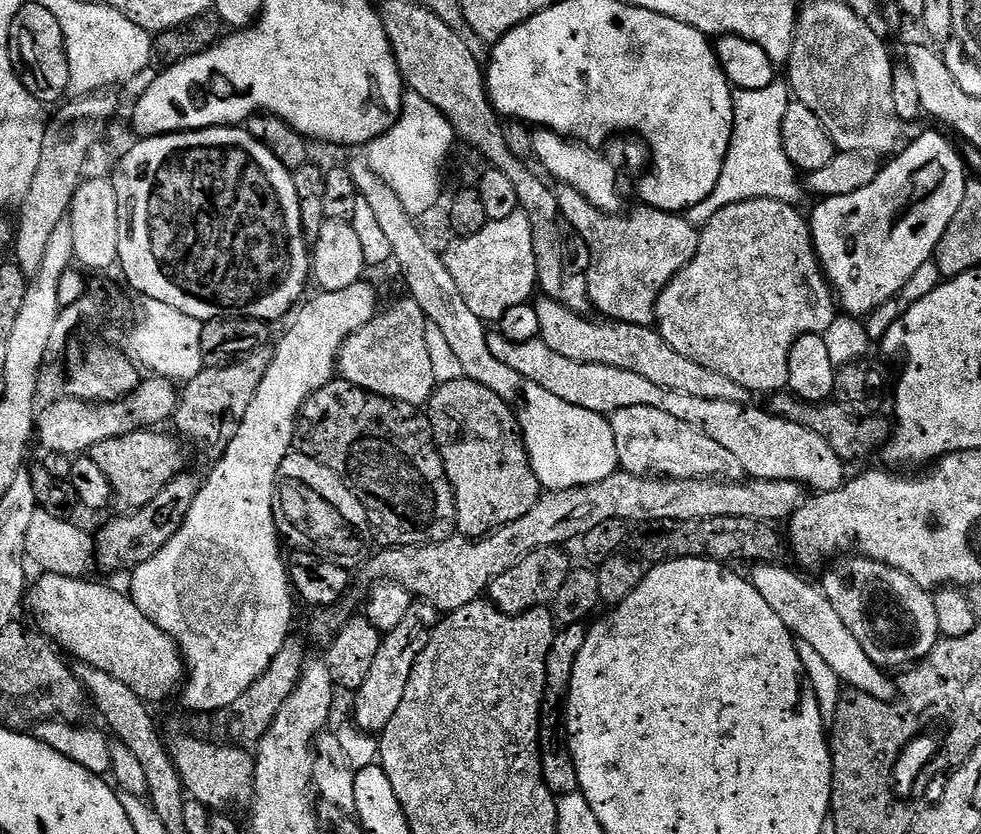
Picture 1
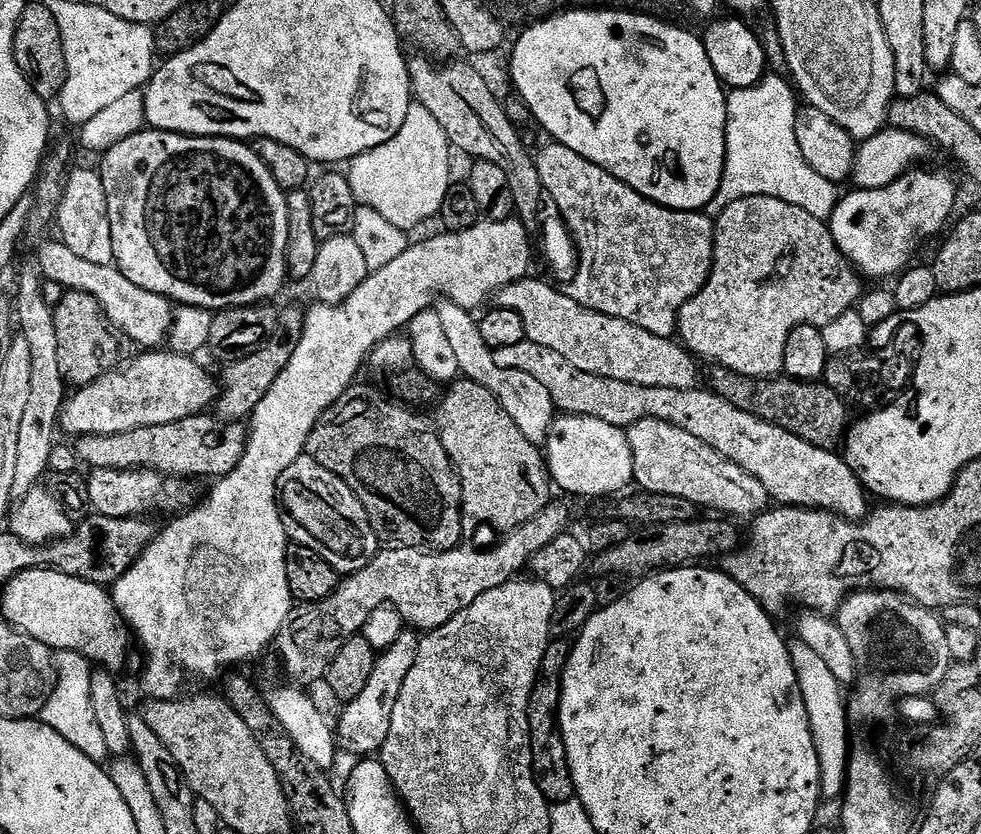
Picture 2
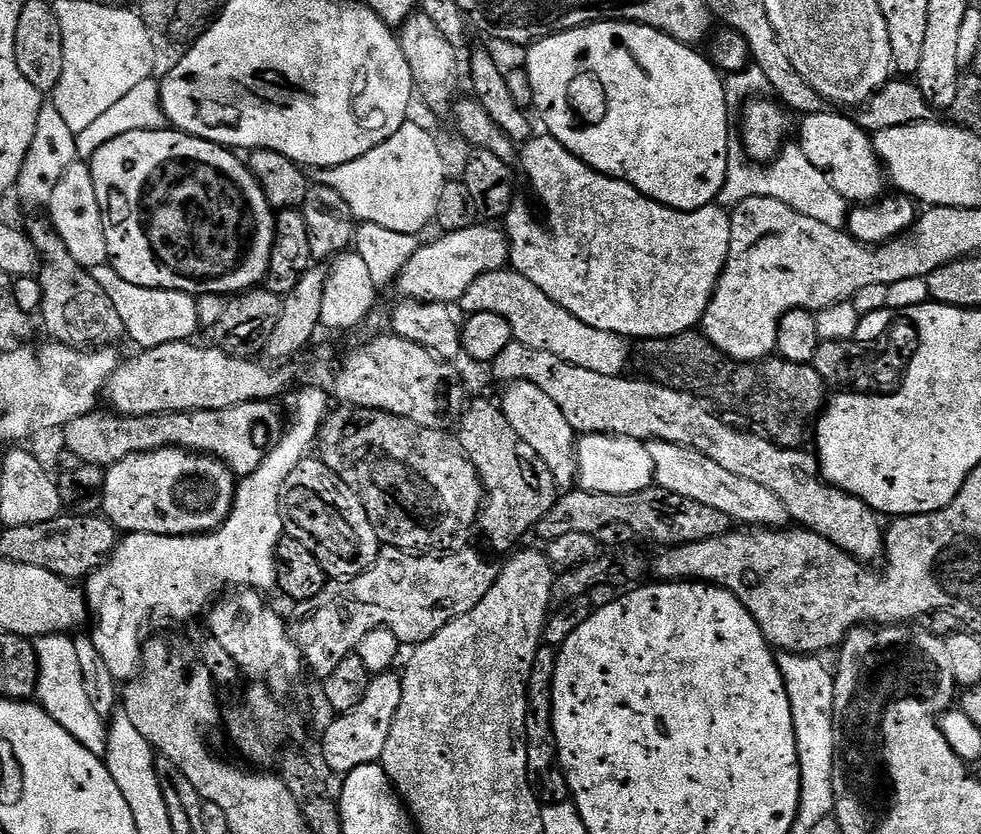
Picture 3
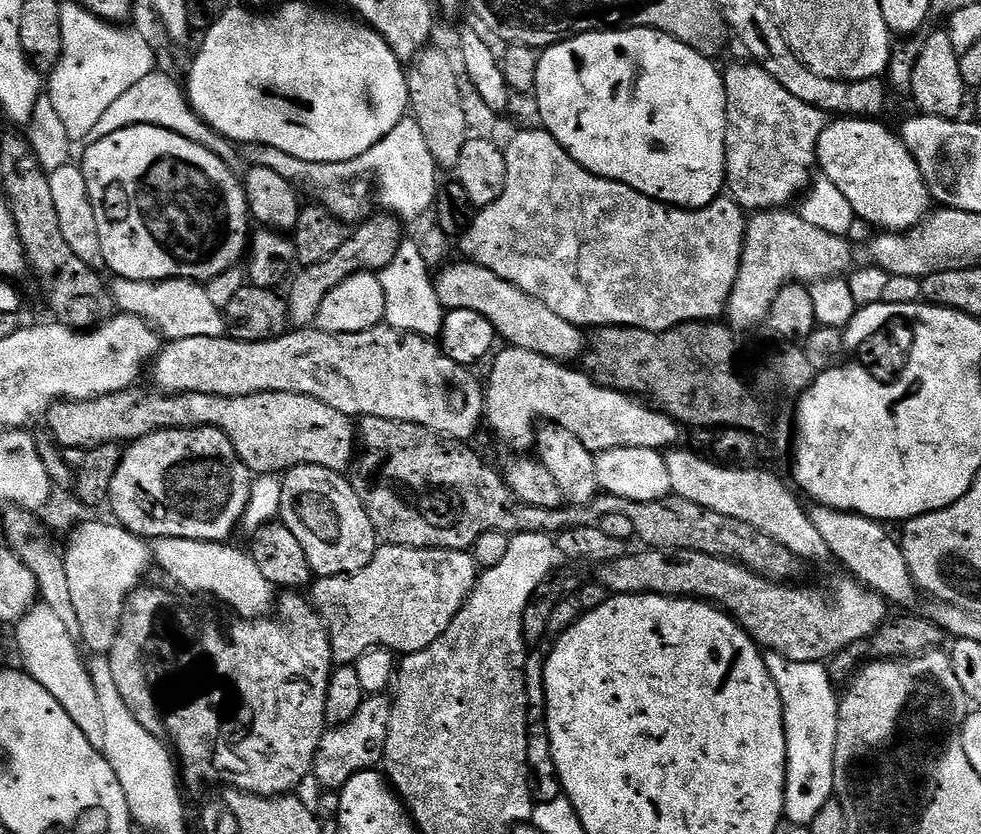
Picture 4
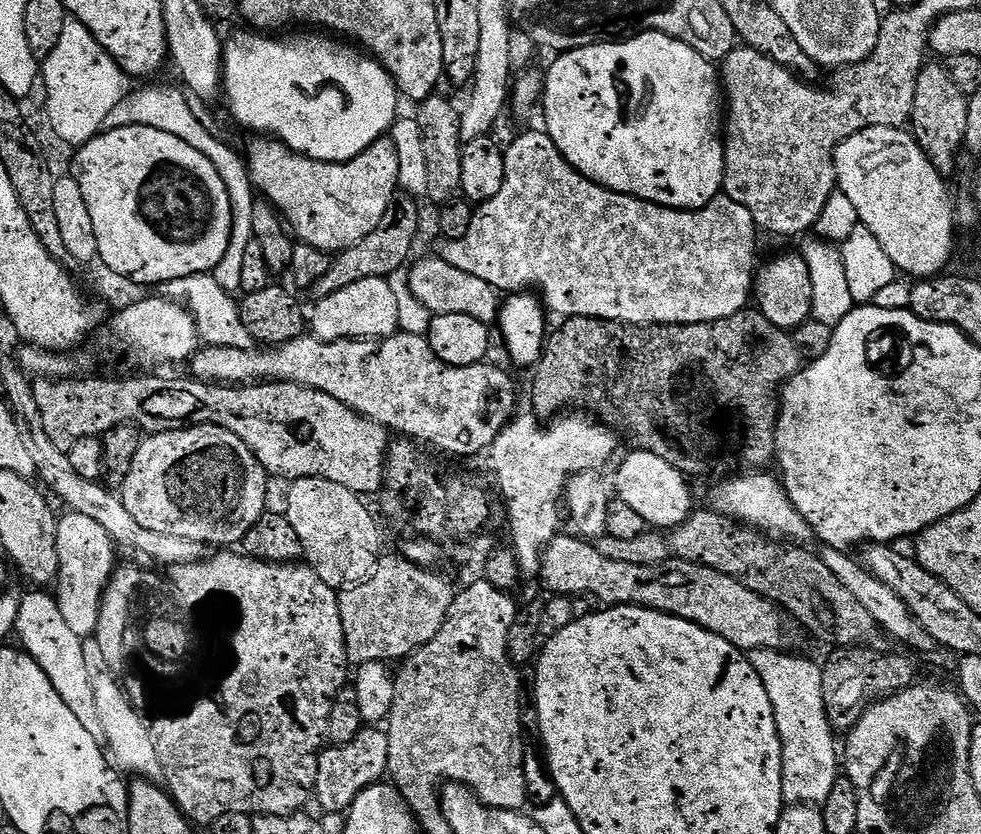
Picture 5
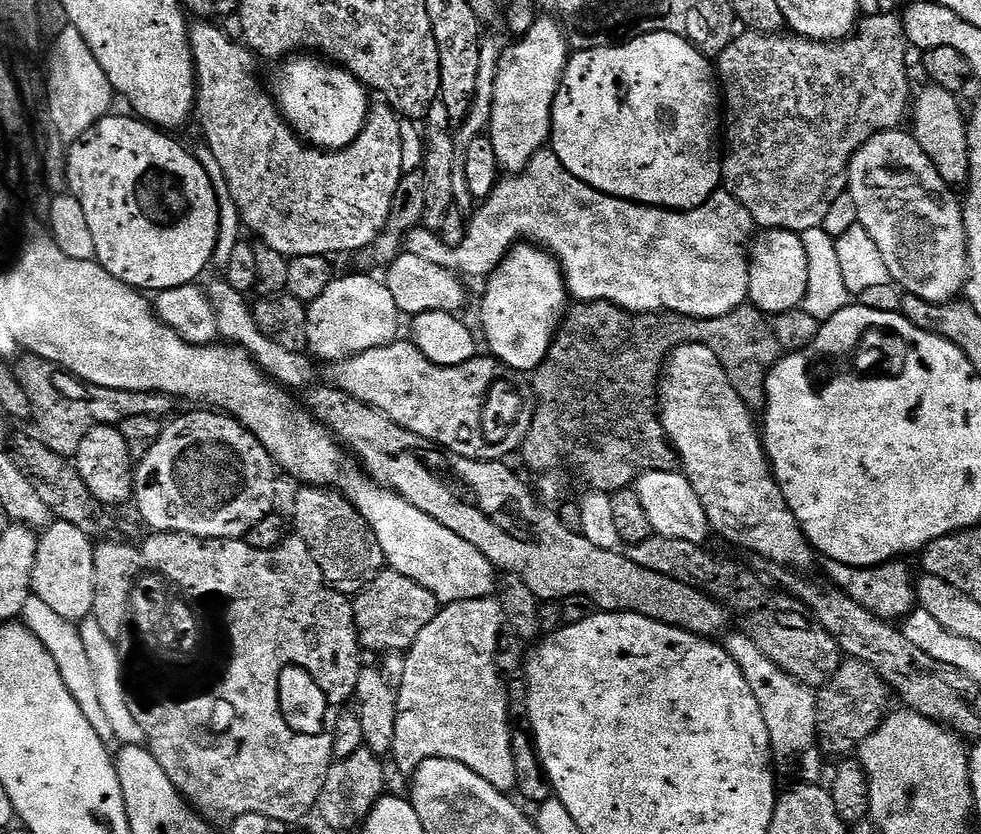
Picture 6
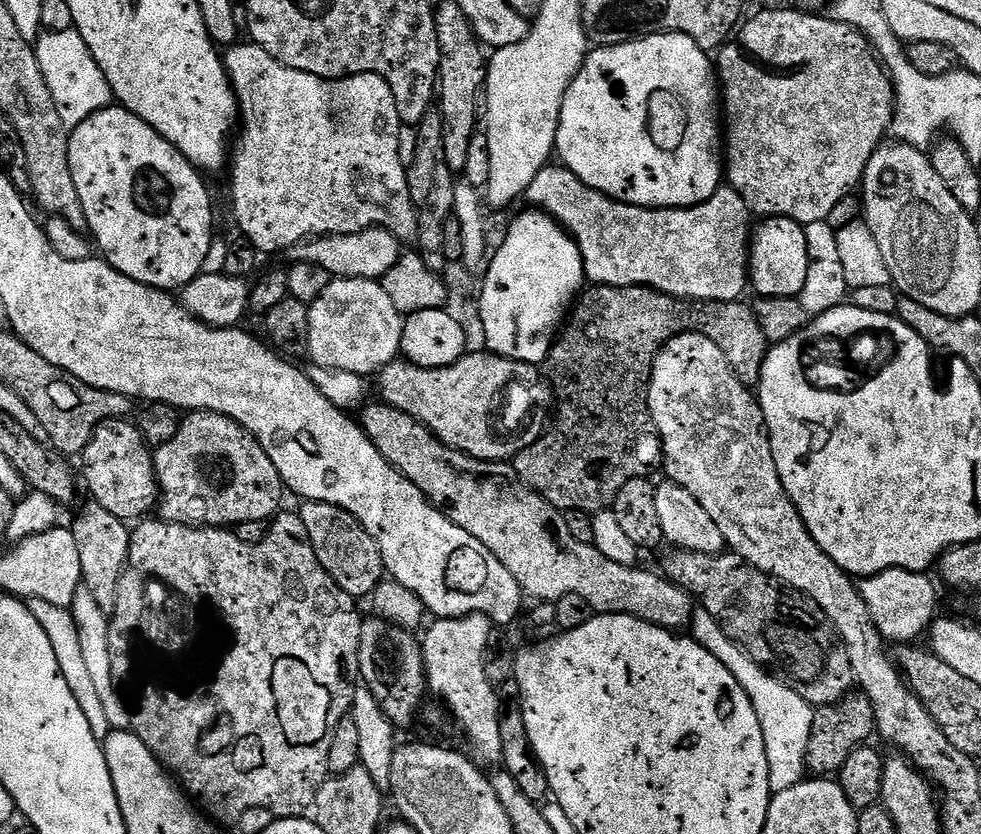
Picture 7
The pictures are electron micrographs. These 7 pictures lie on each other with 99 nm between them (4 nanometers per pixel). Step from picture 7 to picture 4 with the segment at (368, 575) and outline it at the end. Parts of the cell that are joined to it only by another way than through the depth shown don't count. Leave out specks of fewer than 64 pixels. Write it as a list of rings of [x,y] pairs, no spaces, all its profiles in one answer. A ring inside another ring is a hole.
[[[299,464],[283,473],[280,485],[279,519],[302,542],[302,550],[306,550],[306,558],[310,558],[310,566],[317,577],[351,576],[360,572],[371,562],[378,547],[376,527],[370,522],[364,503],[352,489],[352,481],[347,475],[331,472],[322,466],[306,466]]]

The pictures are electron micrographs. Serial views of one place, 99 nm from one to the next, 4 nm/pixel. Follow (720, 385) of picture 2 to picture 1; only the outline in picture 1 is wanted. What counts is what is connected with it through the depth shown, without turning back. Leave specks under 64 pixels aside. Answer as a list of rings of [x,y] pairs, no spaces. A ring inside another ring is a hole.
[[[776,394],[771,397],[771,400],[770,411],[773,416],[781,416],[783,420],[814,430],[814,434],[828,440],[828,445],[834,450],[834,454],[838,454],[838,458],[845,462],[864,460],[875,452],[877,455],[894,431],[893,425],[889,421],[887,424],[883,415],[860,415],[839,402],[808,404],[804,400],[797,400],[791,394]]]

